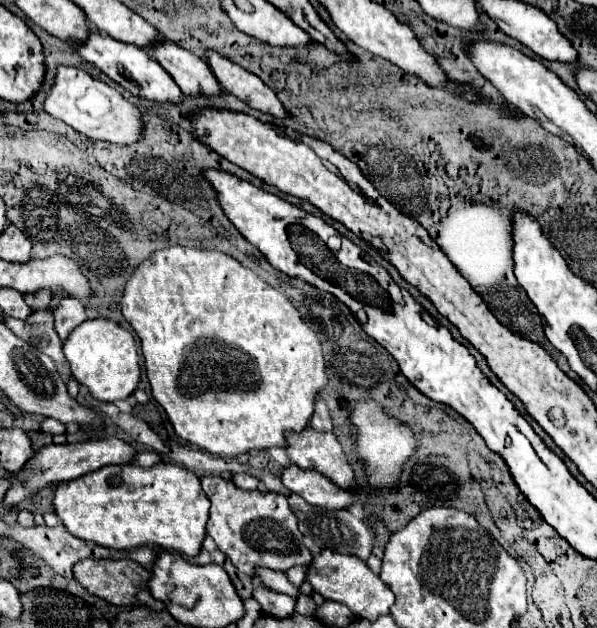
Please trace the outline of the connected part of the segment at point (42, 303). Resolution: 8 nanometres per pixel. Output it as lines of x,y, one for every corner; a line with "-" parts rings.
39,290
39,292
33,292
33,294
23,294
25,296
25,302
29,304
29,308
35,310
45,310
51,302
51,296
53,292
51,290

